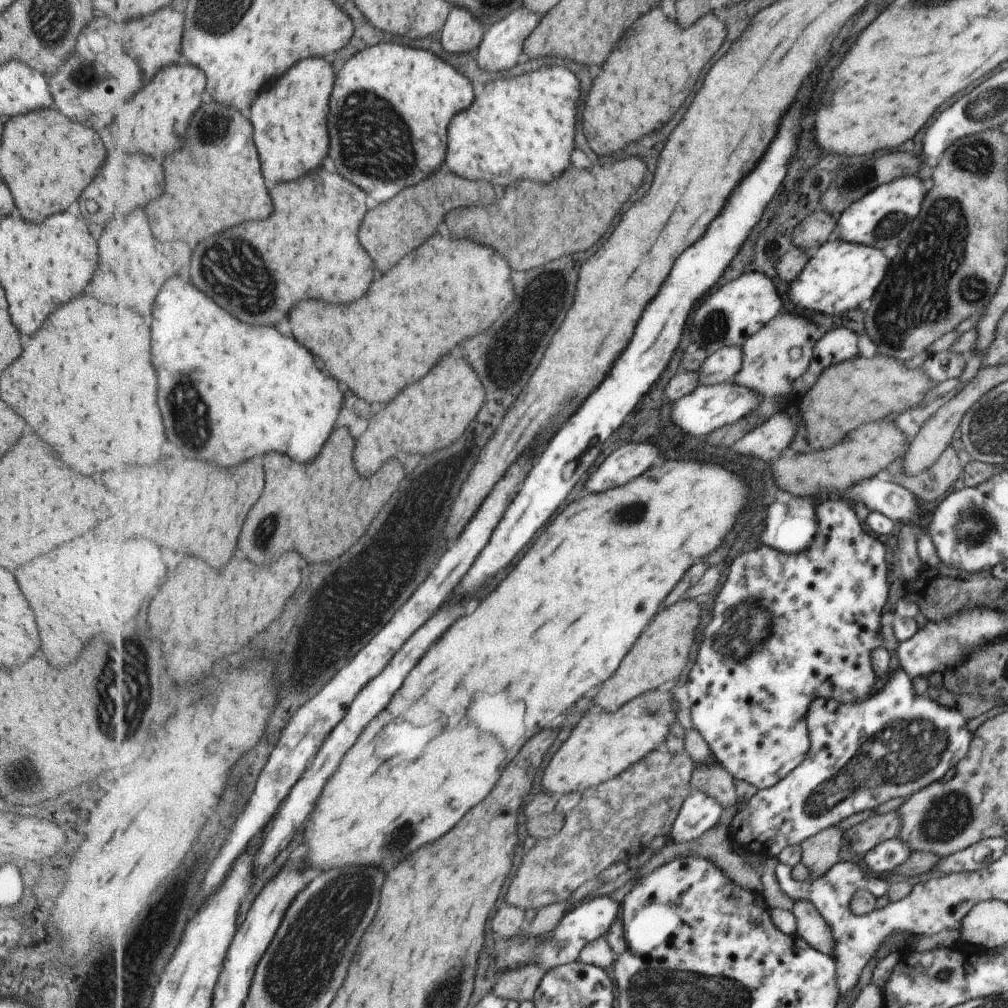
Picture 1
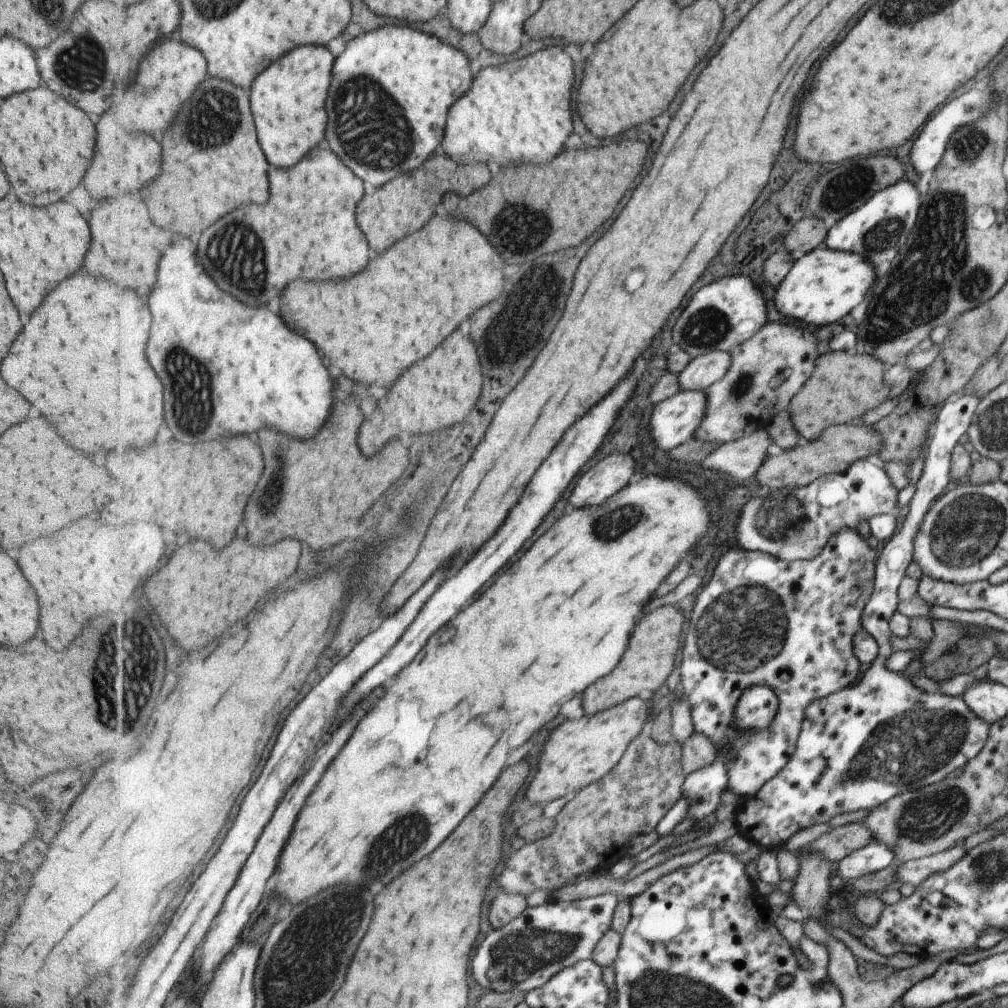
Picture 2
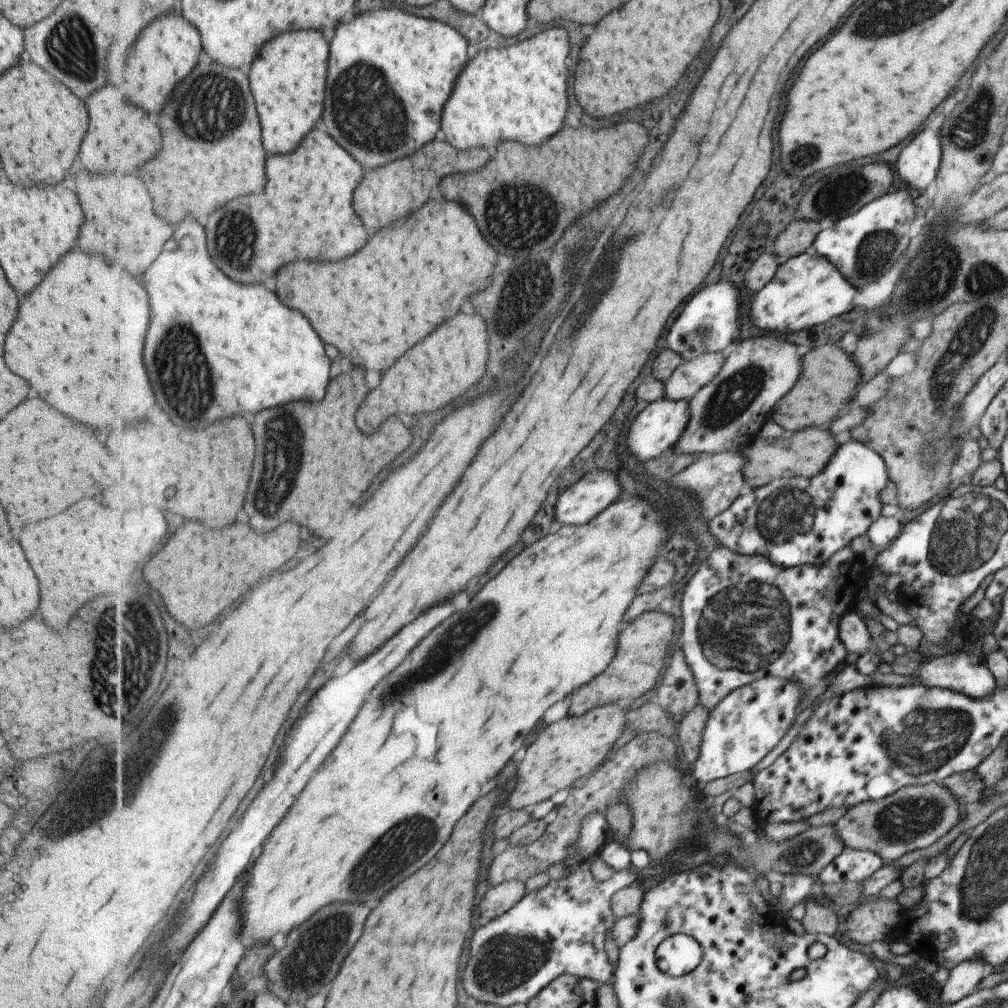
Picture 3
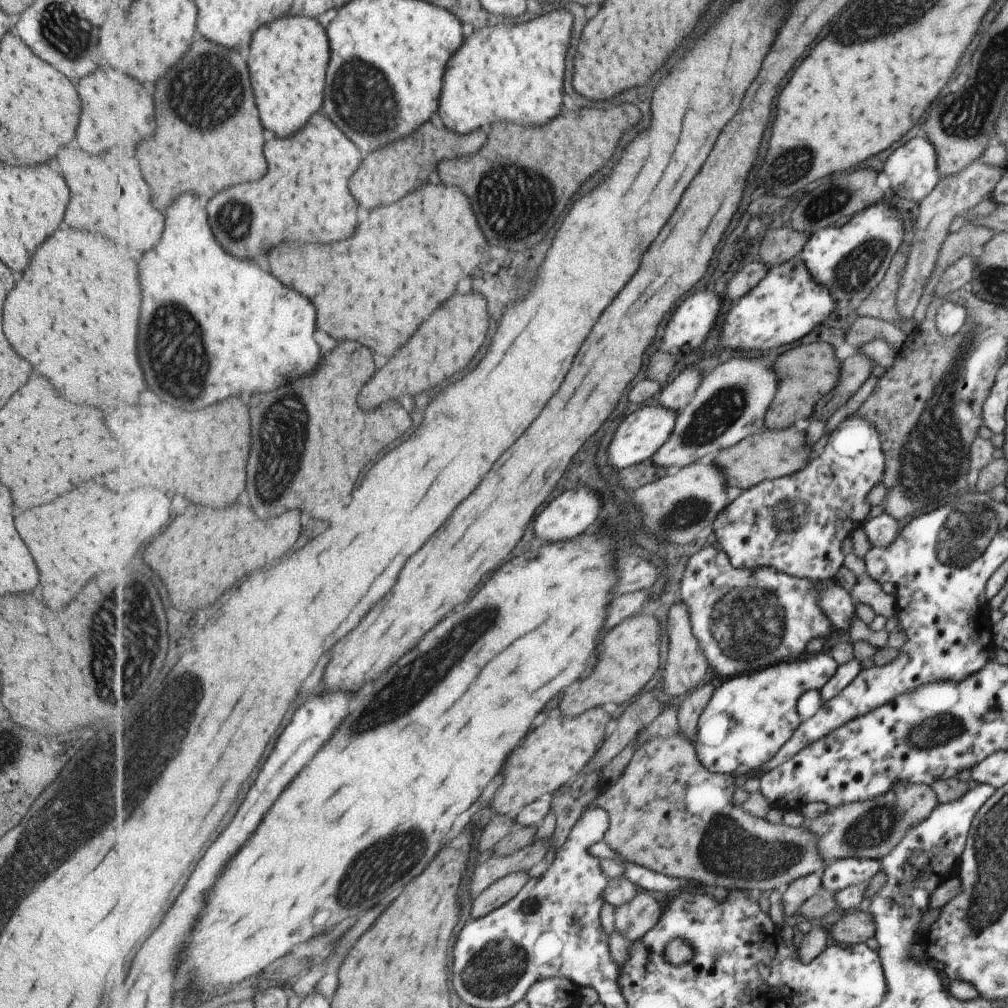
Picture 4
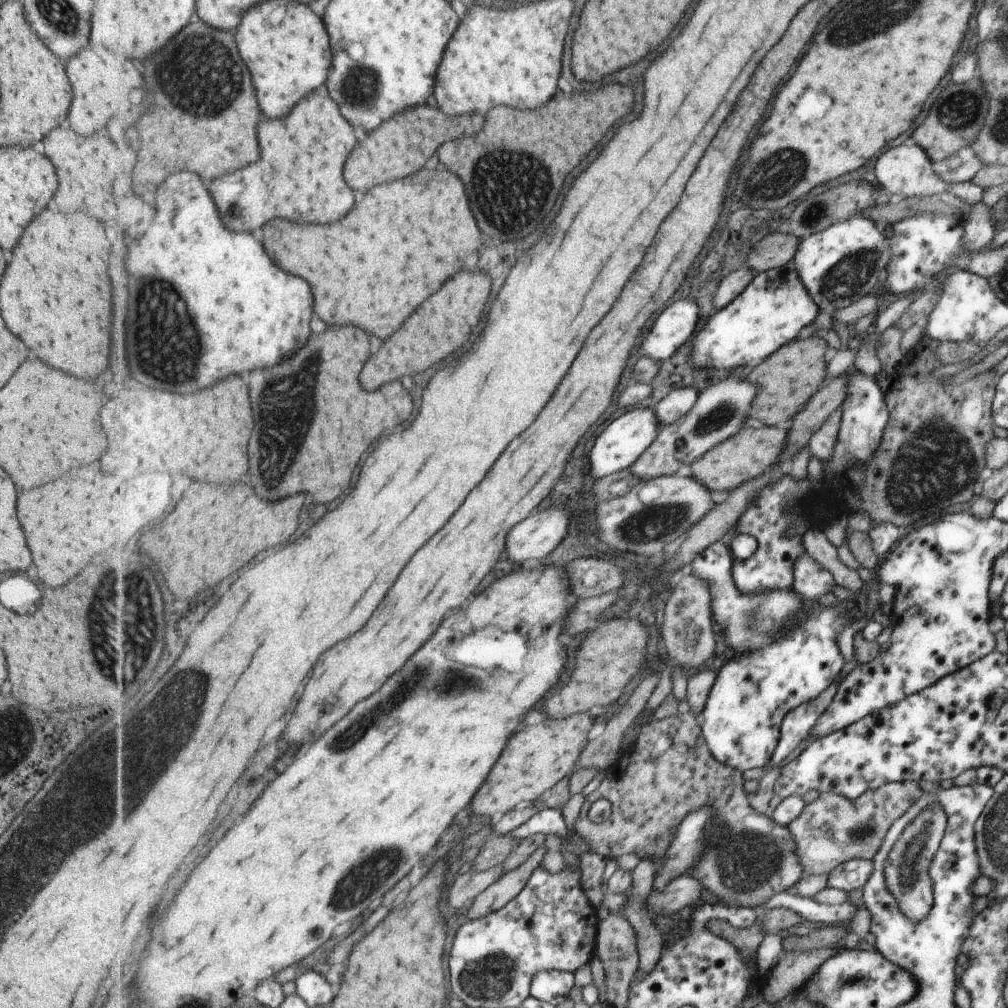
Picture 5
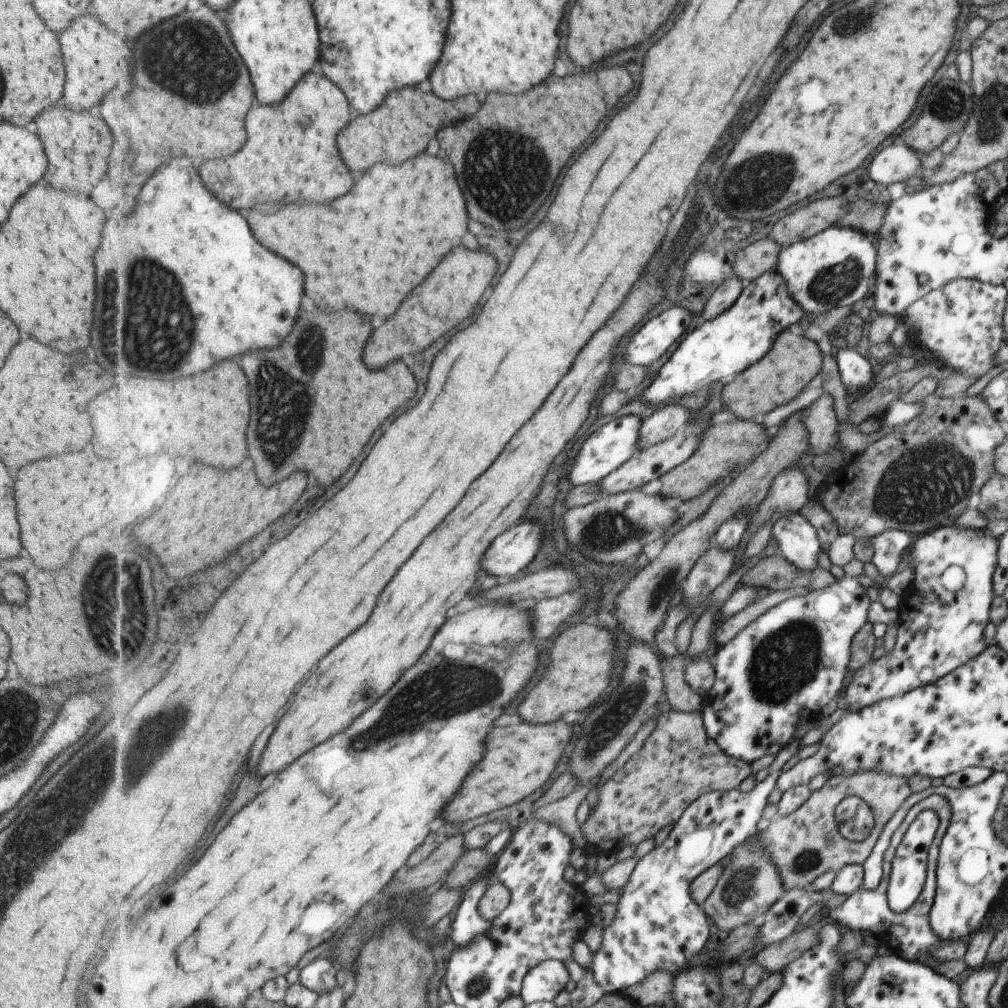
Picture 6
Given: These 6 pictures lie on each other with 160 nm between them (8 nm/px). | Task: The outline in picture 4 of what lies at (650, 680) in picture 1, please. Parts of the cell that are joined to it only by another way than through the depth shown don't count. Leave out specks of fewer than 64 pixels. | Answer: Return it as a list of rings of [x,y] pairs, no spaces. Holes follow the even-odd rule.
[[[637,614],[624,620],[609,632],[603,644],[603,654],[599,654],[599,662],[595,664],[593,684],[591,678],[579,684],[579,692],[575,696],[565,696],[561,702],[561,710],[565,716],[581,716],[583,712],[595,707],[605,706],[609,702],[617,702],[622,709],[623,702],[631,701],[637,696],[647,682],[659,670],[659,650],[661,650],[661,624],[653,614]]]

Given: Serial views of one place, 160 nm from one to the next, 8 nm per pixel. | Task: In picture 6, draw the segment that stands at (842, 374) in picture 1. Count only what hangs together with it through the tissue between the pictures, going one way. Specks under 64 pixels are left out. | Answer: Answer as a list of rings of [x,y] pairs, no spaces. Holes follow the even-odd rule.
[[[787,329],[783,331],[776,340],[774,347],[762,358],[758,363],[750,366],[741,378],[737,378],[739,384],[733,382],[731,390],[737,390],[737,394],[729,392],[726,394],[733,400],[739,400],[737,410],[739,410],[739,418],[755,418],[761,414],[761,410],[765,408],[777,408],[789,400],[793,400],[801,388],[819,372],[821,368],[821,356],[819,350],[813,342],[809,342],[809,338],[803,338],[803,335],[791,334]],[[741,382],[743,382],[743,390],[741,390]],[[743,398],[743,404],[741,404]]]

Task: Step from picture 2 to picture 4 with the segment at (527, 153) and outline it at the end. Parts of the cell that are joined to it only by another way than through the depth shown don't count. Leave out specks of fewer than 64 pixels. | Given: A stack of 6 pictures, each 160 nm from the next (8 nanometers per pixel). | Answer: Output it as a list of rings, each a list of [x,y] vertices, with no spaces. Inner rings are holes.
[[[551,12],[527,23],[485,26],[474,30],[451,57],[444,76],[438,116],[445,128],[461,135],[482,130],[487,134],[497,122],[515,122],[521,126],[543,126],[563,112],[565,60],[573,34],[573,14]]]

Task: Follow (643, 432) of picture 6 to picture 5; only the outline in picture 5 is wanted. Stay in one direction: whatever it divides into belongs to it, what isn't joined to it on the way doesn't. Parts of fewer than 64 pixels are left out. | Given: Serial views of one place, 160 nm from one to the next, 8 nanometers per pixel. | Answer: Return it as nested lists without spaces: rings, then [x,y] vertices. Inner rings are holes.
[[[694,387],[677,388],[668,392],[656,404],[655,409],[662,428],[685,416],[695,406],[698,396],[699,392]]]

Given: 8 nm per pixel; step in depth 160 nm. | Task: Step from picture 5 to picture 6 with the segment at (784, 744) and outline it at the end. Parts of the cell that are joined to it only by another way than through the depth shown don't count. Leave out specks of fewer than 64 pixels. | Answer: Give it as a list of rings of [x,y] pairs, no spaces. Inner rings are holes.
[[[807,717],[798,724],[795,735],[786,747],[779,751],[774,761],[768,767],[768,775],[747,793],[738,789],[730,791],[711,791],[699,795],[696,801],[685,809],[683,816],[676,822],[669,838],[659,847],[653,848],[646,854],[632,872],[629,884],[622,889],[621,900],[617,905],[617,916],[609,928],[603,928],[602,945],[594,954],[594,961],[591,963],[593,975],[597,983],[603,988],[606,994],[626,995],[626,990],[641,984],[647,980],[647,976],[653,976],[655,972],[671,972],[674,976],[681,974],[689,968],[689,962],[703,950],[707,940],[711,941],[711,926],[706,910],[701,904],[693,900],[691,885],[696,878],[709,870],[717,863],[734,852],[749,838],[755,838],[763,829],[763,813],[769,804],[769,794],[775,790],[781,766],[795,754],[799,749],[799,741],[811,728],[814,727],[814,717]]]

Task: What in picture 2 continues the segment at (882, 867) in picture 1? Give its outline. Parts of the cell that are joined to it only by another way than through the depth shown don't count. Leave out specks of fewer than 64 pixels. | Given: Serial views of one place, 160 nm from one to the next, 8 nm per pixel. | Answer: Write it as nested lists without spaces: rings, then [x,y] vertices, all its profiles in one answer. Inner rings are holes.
[[[871,840],[865,847],[853,851],[845,859],[838,861],[834,872],[837,872],[843,881],[850,881],[885,868],[893,859],[894,851],[892,849],[887,848],[886,844]]]

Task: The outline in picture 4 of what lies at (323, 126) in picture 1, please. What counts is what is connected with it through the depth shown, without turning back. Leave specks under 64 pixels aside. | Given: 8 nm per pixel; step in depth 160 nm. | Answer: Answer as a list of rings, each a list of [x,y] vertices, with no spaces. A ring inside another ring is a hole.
[[[285,18],[255,32],[251,44],[251,82],[263,116],[263,126],[279,138],[299,132],[309,118],[321,110],[325,94],[325,76],[331,62],[330,37],[317,20]]]

